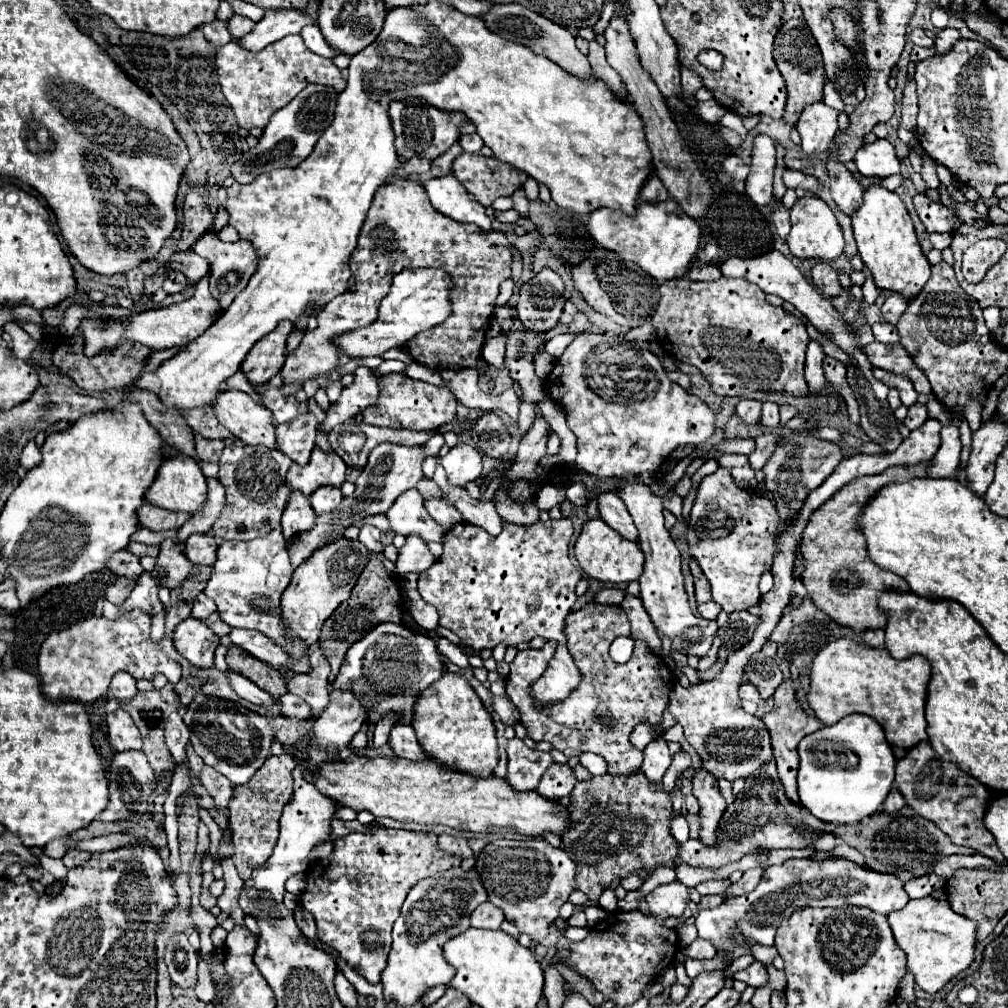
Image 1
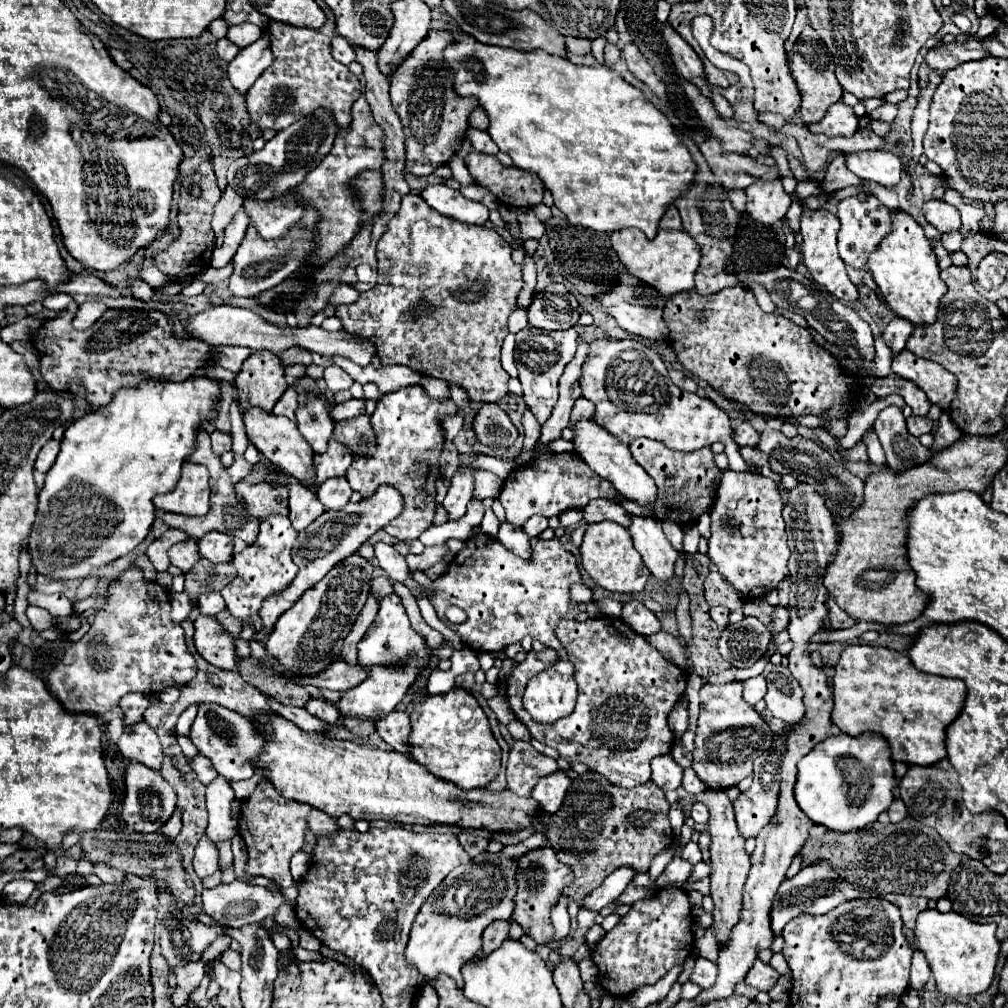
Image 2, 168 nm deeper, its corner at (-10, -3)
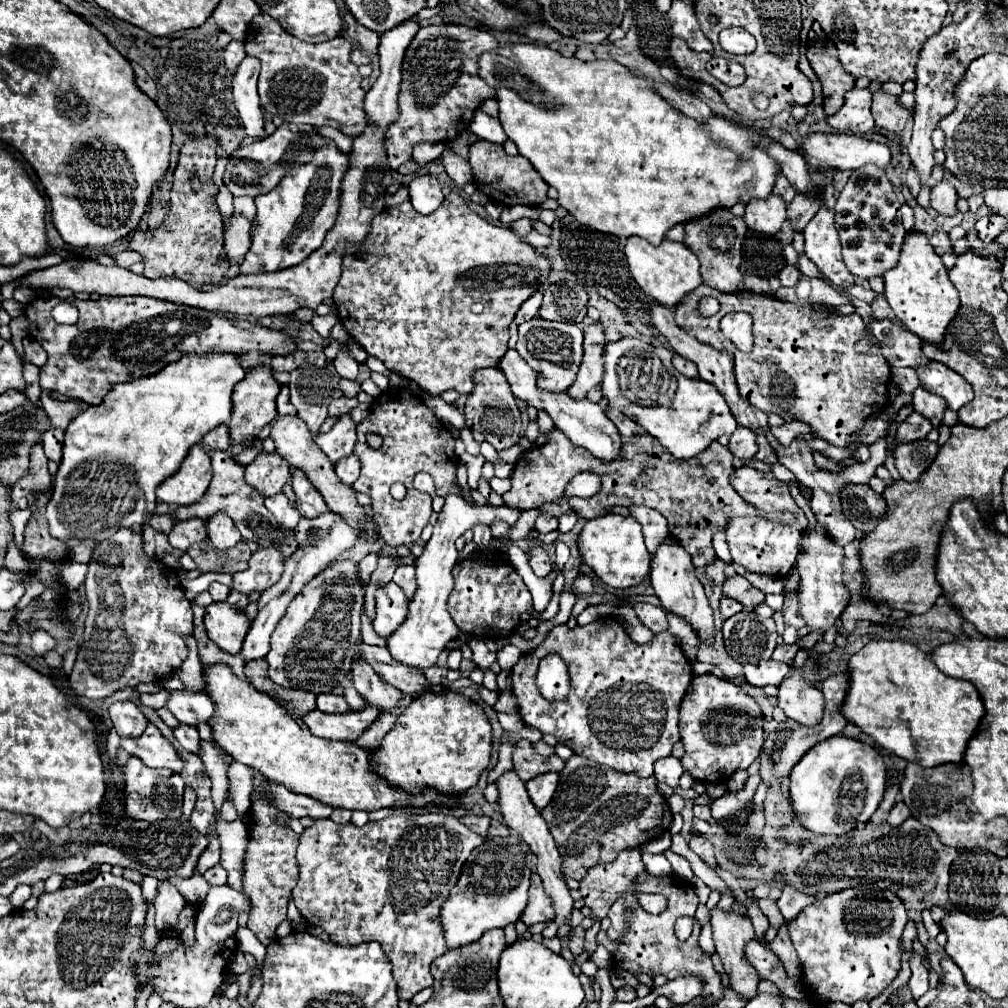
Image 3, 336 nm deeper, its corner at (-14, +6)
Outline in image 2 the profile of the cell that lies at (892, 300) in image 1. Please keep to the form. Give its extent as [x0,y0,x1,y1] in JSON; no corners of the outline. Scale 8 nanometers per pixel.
[882,316,912,354]

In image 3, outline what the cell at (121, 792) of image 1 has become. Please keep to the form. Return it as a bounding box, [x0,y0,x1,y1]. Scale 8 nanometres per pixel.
[122,757,184,823]

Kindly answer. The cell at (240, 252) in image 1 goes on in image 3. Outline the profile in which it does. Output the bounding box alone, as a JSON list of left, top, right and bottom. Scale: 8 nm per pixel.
[240,139,348,273]

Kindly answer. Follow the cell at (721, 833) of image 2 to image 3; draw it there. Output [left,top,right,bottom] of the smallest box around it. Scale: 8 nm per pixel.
[712,905,760,1001]

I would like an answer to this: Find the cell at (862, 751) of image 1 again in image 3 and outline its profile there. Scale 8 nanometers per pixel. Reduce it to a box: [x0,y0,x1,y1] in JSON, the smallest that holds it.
[790,735,886,835]

